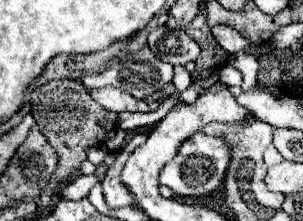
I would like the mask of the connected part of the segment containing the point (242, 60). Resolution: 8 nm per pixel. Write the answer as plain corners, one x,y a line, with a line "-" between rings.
238,52
238,54
232,54
230,64
232,64
236,70
242,72
242,90
252,90
257,84
258,60
256,60
256,56
250,54
250,52

